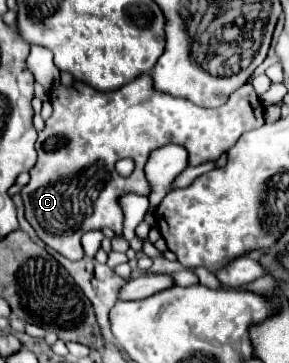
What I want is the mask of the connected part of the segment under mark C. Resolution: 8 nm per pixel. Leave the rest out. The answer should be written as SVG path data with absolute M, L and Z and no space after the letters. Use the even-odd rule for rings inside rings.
M151 75L137 77L137 81L113 93L99 93L77 81L71 89L59 85L51 93L51 103L53 115L45 121L35 143L39 157L29 171L31 181L19 195L25 205L25 219L39 239L71 261L83 257L81 237L87 231L107 227L121 235L123 213L117 199L129 191L149 193L143 167L153 149L167 143L185 145L189 149L189 165L199 165L219 159L243 133L265 123L263 105L251 83L233 91L229 101L217 109L197 107L191 101L157 93ZM125 157L135 161L135 171L129 177L121 177L115 171L115 163Z

